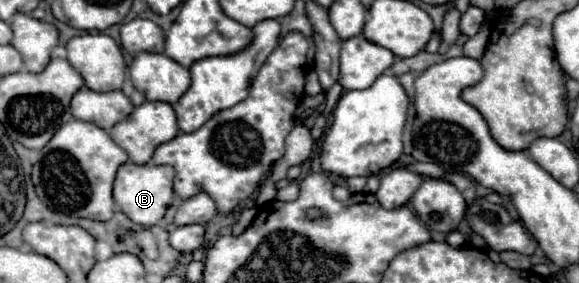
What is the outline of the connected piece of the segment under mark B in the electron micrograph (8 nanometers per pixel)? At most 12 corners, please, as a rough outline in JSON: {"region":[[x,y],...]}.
{"region":[[120,166],[114,200],[146,228],[174,198],[172,166]]}

